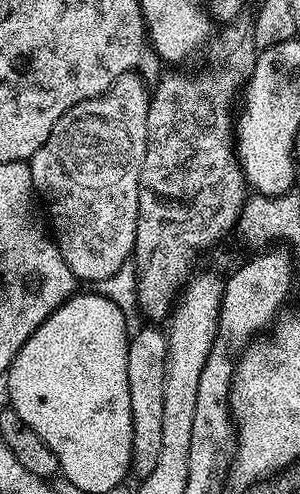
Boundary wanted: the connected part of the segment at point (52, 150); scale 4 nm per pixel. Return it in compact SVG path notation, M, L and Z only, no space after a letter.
M126 72L120 78L116 78L113 86L104 94L100 94L96 98L88 98L84 102L72 106L72 110L64 113L56 122L56 126L52 126L52 134L48 134L48 142L44 142L44 146L40 146L40 150L36 150L36 154L31 156L28 161L34 191L40 197L41 203L43 200L50 207L51 221L49 220L49 223L52 225L52 239L58 245L64 262L68 262L68 270L72 270L72 274L79 281L91 280L91 282L97 282L109 278L111 274L116 274L116 270L120 270L122 264L131 259L134 251L134 227L138 221L140 166L144 162L146 139L148 138L148 106L150 105L150 98L151 93L148 91L148 86L144 83L142 77L134 72Z

